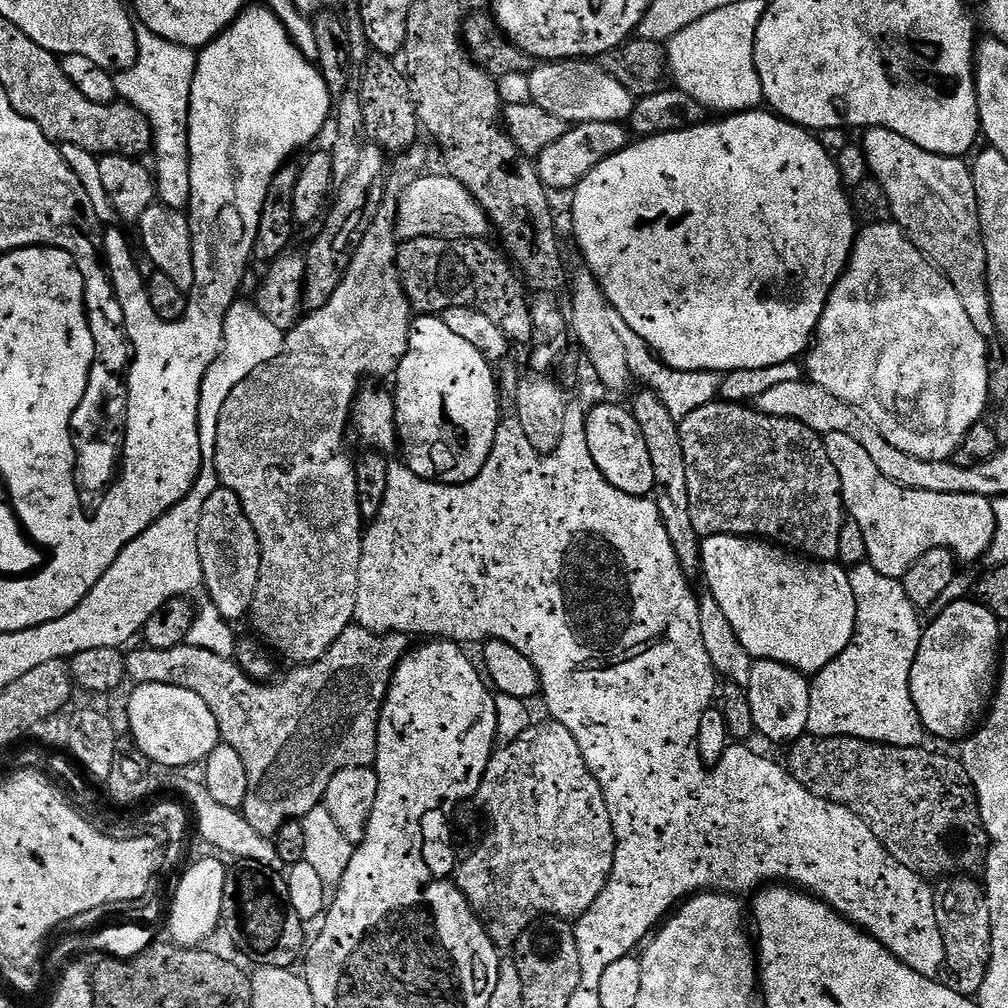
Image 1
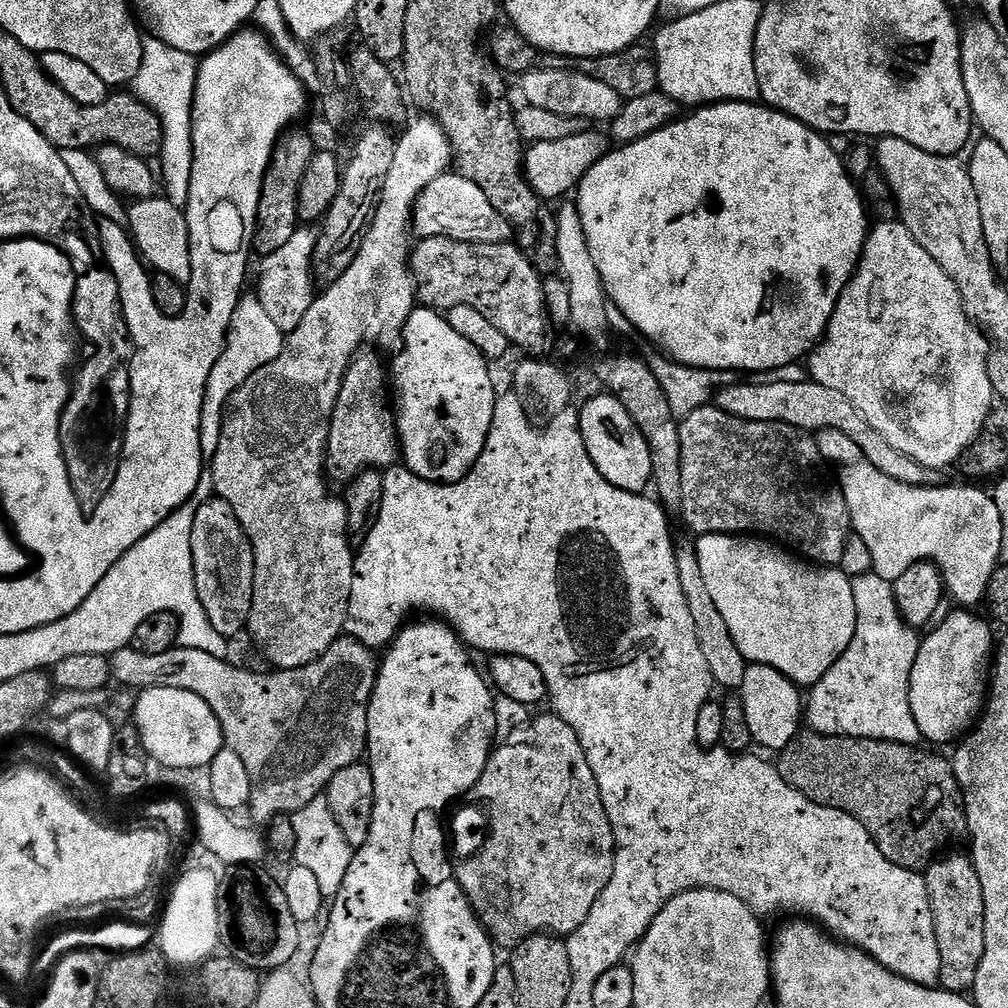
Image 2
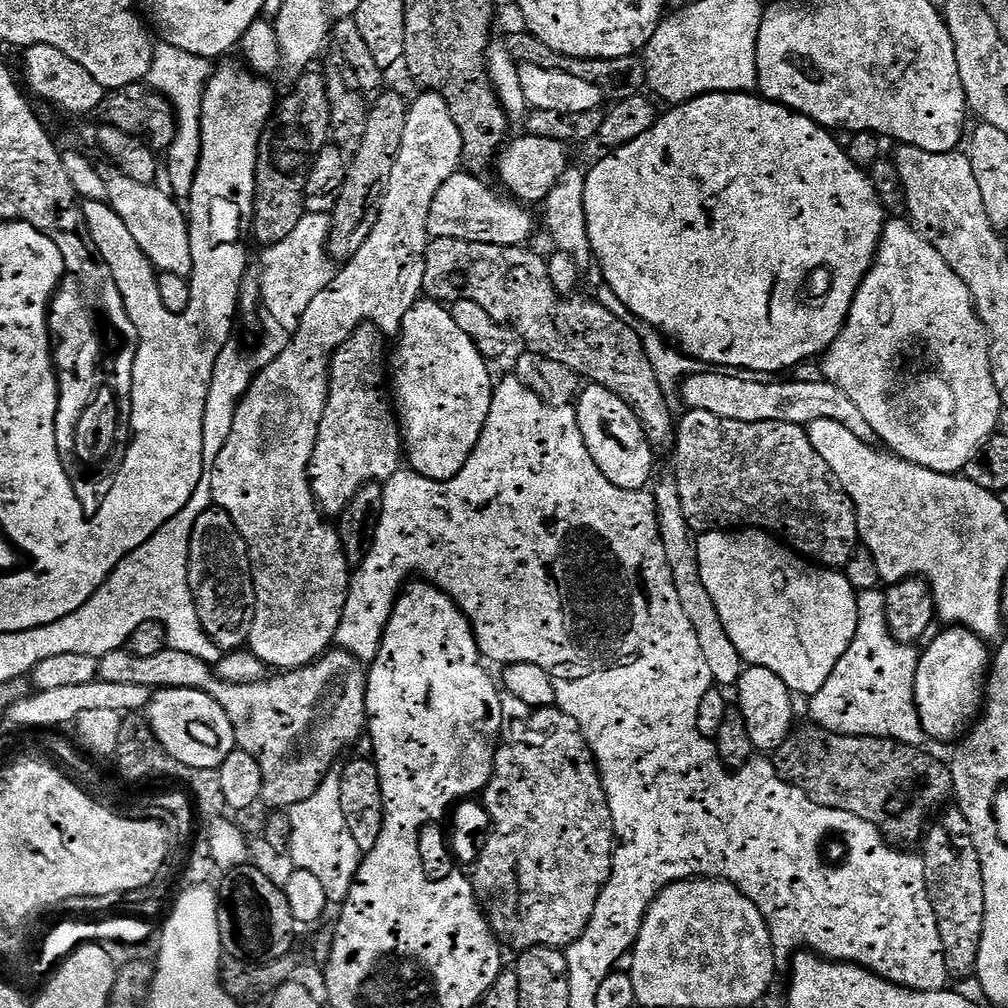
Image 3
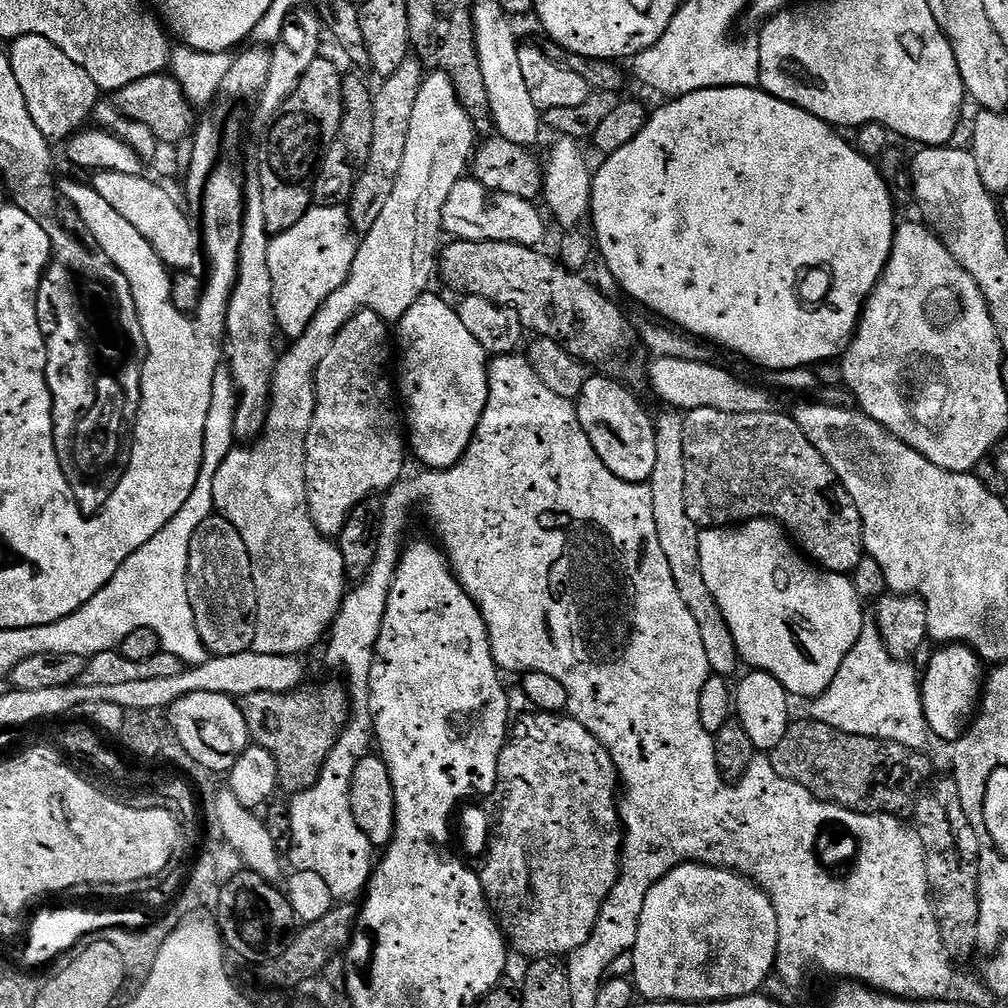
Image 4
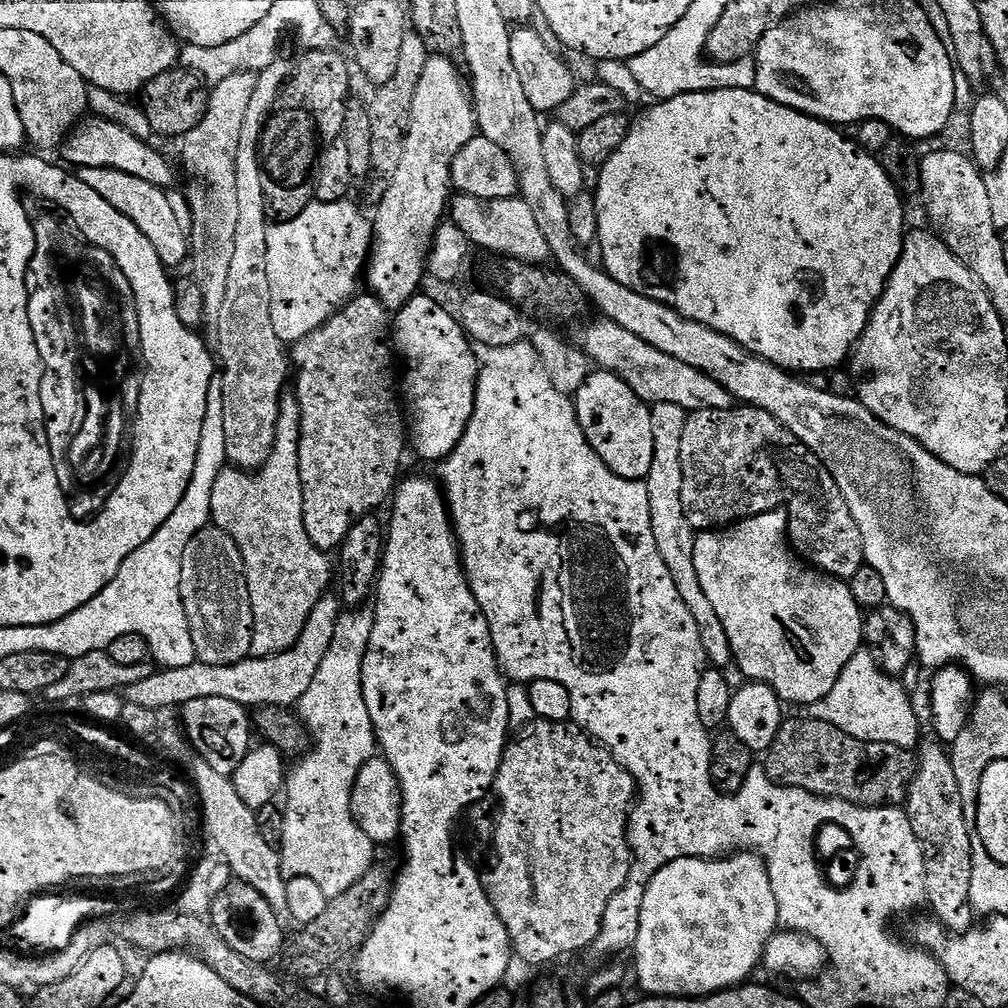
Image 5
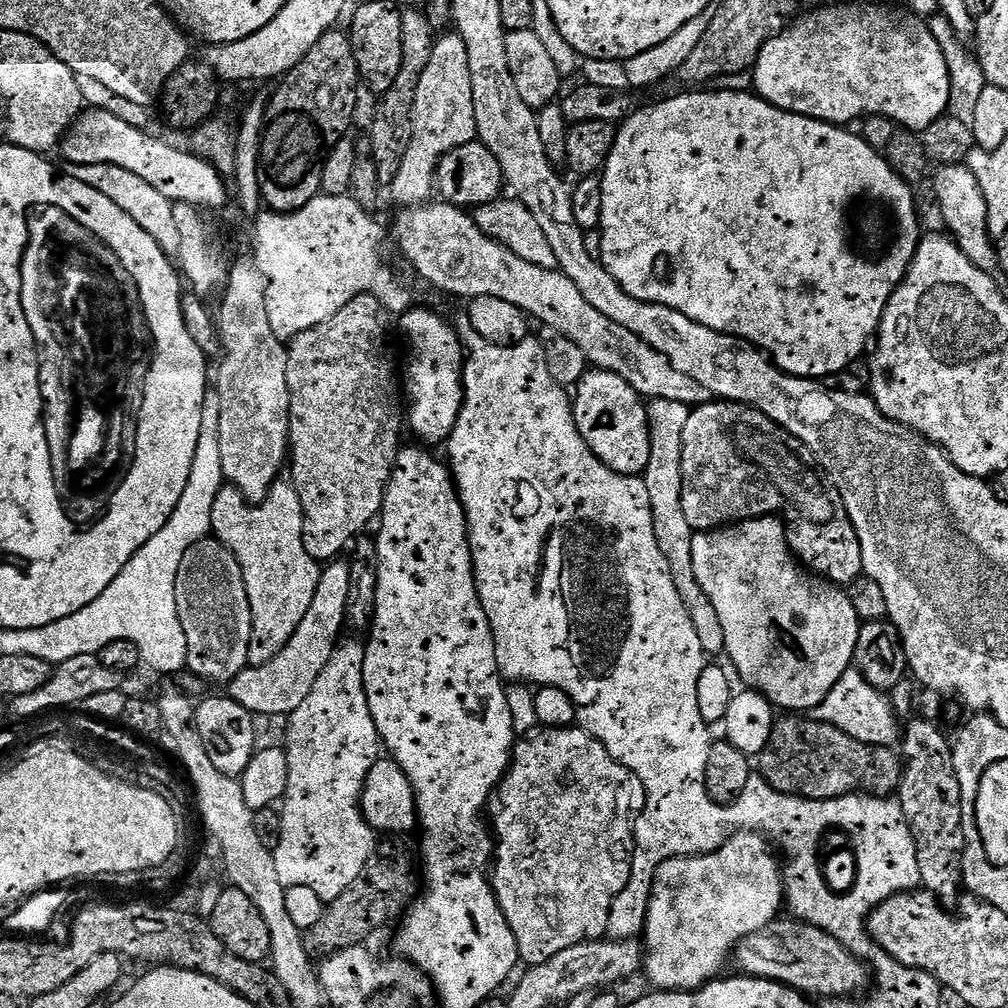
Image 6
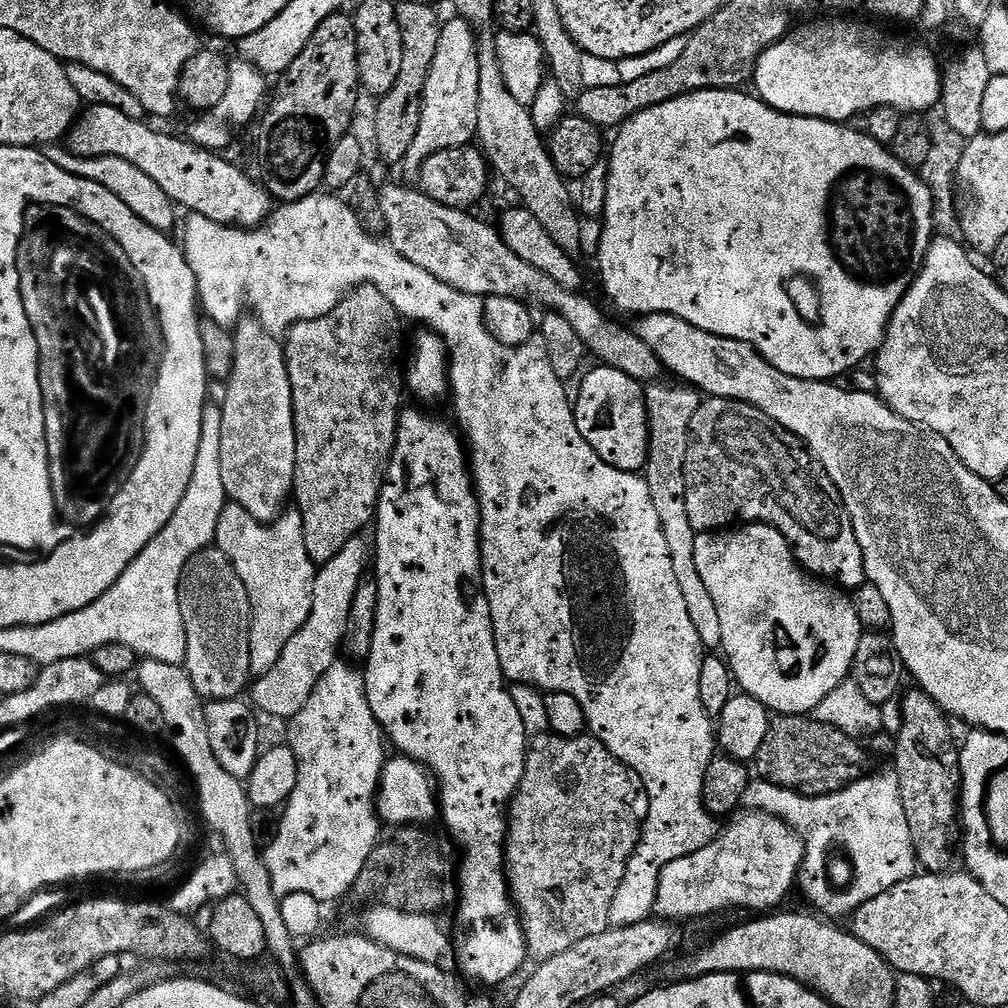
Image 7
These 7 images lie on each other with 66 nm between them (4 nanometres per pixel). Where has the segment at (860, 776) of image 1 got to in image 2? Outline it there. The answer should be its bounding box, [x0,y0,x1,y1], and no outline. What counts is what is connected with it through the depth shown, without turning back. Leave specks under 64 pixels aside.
[778,730,968,870]

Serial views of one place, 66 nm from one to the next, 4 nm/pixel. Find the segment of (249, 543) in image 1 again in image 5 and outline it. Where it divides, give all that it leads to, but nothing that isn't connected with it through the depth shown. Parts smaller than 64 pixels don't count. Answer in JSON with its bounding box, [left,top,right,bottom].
[182,526,254,666]

